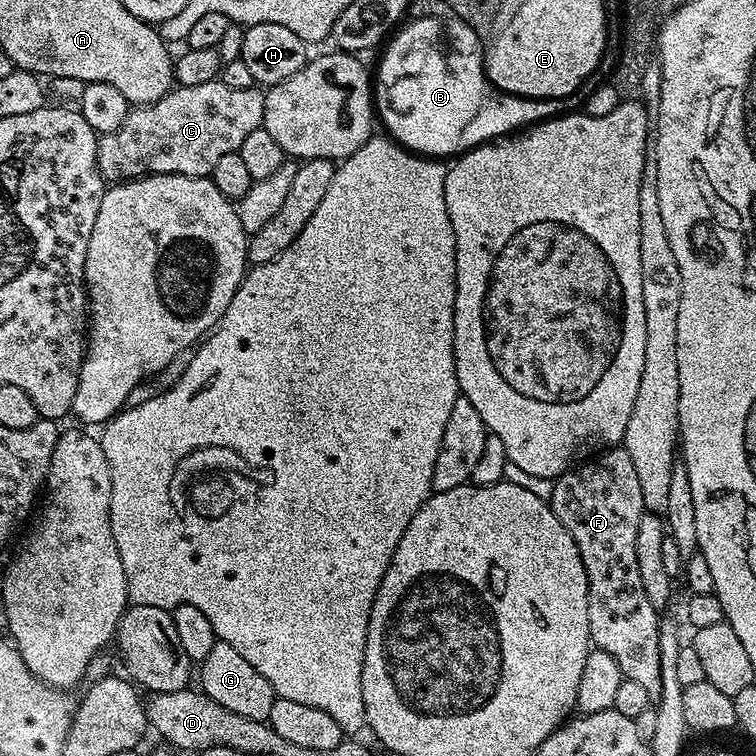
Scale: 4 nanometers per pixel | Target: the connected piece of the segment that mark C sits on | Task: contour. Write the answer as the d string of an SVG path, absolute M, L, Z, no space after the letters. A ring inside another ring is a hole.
M219 78L202 82L202 86L173 87L161 100L153 104L133 107L126 122L113 132L105 132L98 139L98 166L105 181L138 180L141 176L203 176L211 177L215 164L231 152L239 152L242 141L264 122L264 92L253 86L234 90Z

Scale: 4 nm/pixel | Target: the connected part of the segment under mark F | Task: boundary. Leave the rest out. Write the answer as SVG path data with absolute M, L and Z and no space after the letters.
M617 446L577 463L556 477L550 503L558 522L562 522L570 538L574 538L578 554L582 554L582 566L588 579L586 618L590 626L589 641L599 651L610 654L614 662L618 662L618 670L622 670L625 680L639 682L641 686L646 686L646 694L659 697L662 690L661 613L650 606L650 600L642 590L642 578L638 574L634 537L638 534L638 522L646 509L642 486L638 486L638 470L634 470L630 454L623 446Z

